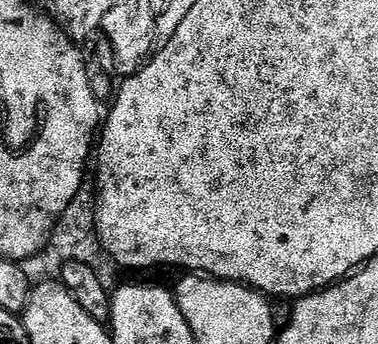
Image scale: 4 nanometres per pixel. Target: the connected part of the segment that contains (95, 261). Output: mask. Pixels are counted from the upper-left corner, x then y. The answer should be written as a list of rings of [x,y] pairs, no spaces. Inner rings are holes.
[[[85,178],[83,187],[81,187],[77,195],[71,199],[66,207],[66,211],[62,213],[56,221],[56,225],[52,230],[48,243],[35,256],[29,257],[24,263],[29,281],[39,283],[45,280],[53,280],[57,278],[65,263],[70,260],[82,262],[94,270],[98,279],[105,289],[112,293],[119,286],[118,272],[120,266],[112,256],[103,250],[100,237],[96,231],[96,180],[95,178]],[[66,245],[76,245],[71,251]]]

